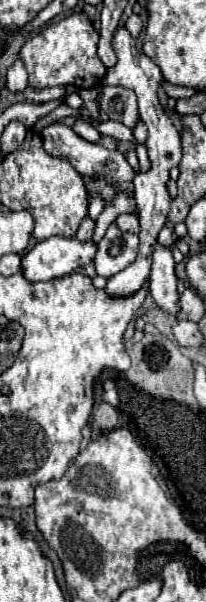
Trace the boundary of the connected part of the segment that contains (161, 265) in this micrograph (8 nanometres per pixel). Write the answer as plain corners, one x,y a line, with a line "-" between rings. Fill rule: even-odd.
156,245
156,253
152,255
152,273
150,273
150,293
156,305
170,315
180,313
180,295
176,289
176,273
174,259
168,247

